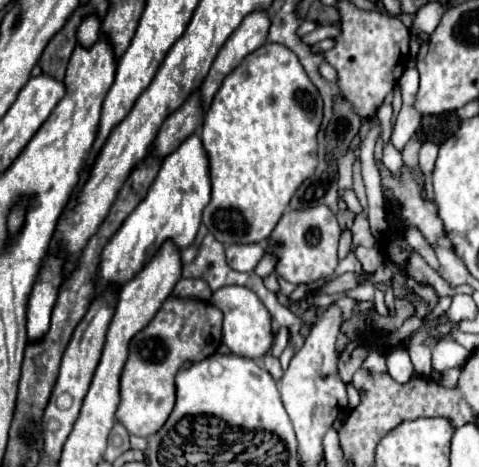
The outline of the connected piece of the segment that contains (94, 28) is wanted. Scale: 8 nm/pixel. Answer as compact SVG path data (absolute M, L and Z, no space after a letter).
M95 16L85 18L81 22L81 26L77 28L77 42L81 46L91 46L99 38L99 26L101 26L101 22Z

